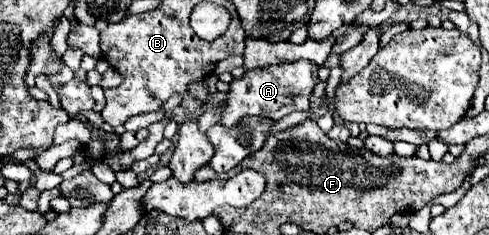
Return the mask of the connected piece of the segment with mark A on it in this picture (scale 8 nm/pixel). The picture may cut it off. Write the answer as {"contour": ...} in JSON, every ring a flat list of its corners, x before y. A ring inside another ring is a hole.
{"contour":[[299,59,293,63,279,63,261,69,249,69,243,77,233,79,227,91,227,103,223,103,223,125,231,127,245,115,263,115,271,119,283,119,293,111,309,111,309,97,313,95,315,85,319,83,317,77,319,65,307,59]]}

